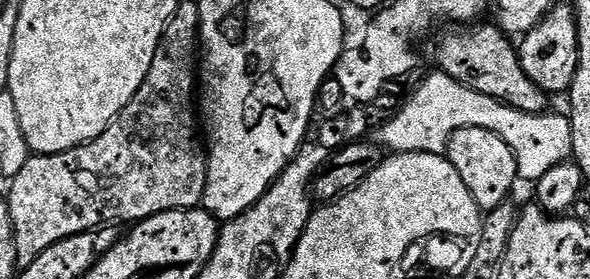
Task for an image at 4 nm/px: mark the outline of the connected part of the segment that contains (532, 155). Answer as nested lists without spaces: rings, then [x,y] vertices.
[[[440,70],[434,73],[434,76],[426,75],[412,89],[411,95],[404,101],[406,104],[380,125],[380,143],[386,149],[389,147],[390,153],[426,152],[440,156],[448,149],[449,139],[455,130],[479,126],[491,130],[491,134],[499,134],[499,138],[511,146],[517,159],[517,174],[522,181],[535,182],[552,167],[564,164],[572,157],[573,126],[566,115],[520,112],[500,104],[495,98],[487,98],[487,94],[479,94],[455,82],[455,78]]]

